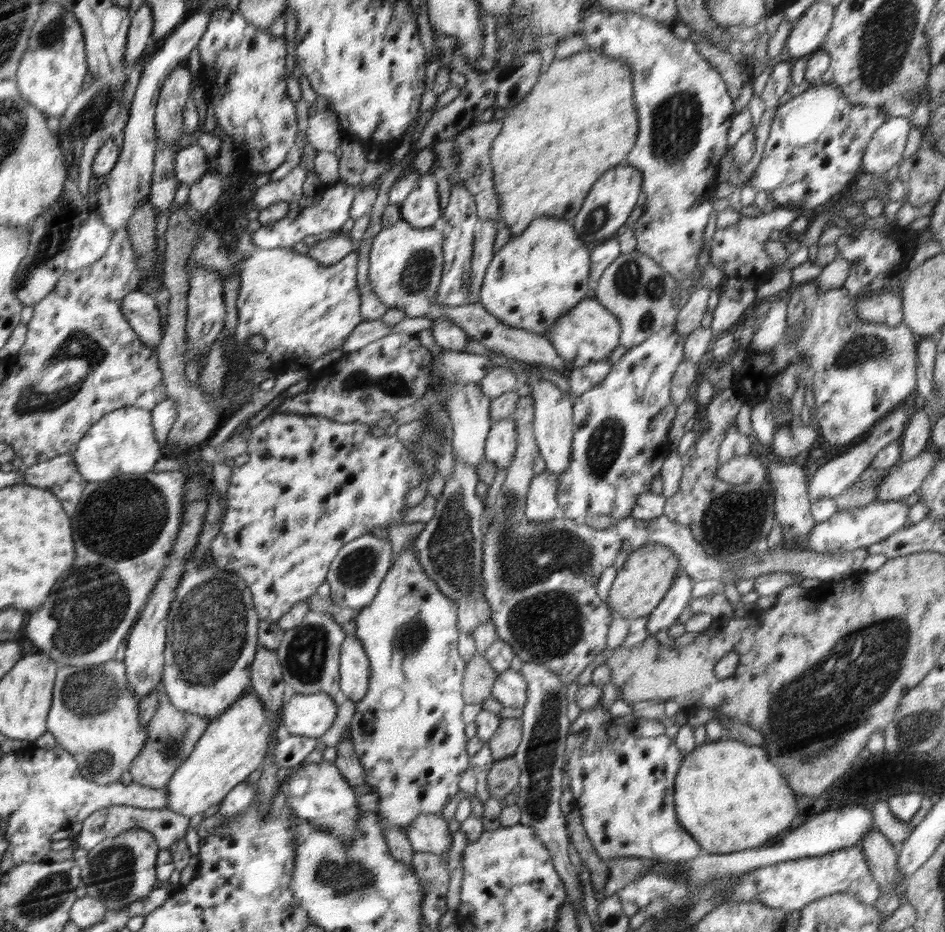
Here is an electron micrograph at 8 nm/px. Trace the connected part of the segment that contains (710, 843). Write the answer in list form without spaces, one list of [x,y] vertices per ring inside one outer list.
[[[724,738],[694,747],[675,776],[674,804],[679,823],[701,846],[699,855],[729,854],[769,844],[786,833],[796,818],[796,794],[762,746]]]

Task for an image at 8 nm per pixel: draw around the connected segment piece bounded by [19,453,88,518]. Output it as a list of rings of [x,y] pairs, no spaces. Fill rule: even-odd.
[[[73,453],[57,456],[44,463],[23,466],[19,471],[23,474],[24,485],[46,488],[52,492],[70,518],[88,484],[88,480],[84,480],[76,468]]]

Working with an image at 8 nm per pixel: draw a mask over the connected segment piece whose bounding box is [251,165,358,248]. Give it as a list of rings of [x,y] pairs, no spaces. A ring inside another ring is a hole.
[[[296,166],[291,172],[288,172],[287,177],[278,182],[281,186],[281,192],[288,192],[294,200],[288,200],[288,212],[284,218],[271,222],[270,224],[262,225],[254,235],[252,242],[254,246],[260,248],[276,248],[276,247],[293,247],[298,242],[302,242],[305,236],[318,235],[322,232],[330,232],[342,228],[344,222],[350,219],[351,206],[354,201],[354,196],[358,190],[350,188],[350,186],[336,186],[330,192],[324,192],[322,198],[306,197],[302,194],[302,168]]]

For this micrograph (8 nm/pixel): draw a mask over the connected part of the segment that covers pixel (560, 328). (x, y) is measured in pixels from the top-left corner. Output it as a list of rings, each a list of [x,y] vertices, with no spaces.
[[[588,296],[580,300],[564,316],[560,316],[555,325],[544,335],[563,358],[565,368],[574,369],[606,359],[619,345],[620,329],[620,321],[593,296]]]

